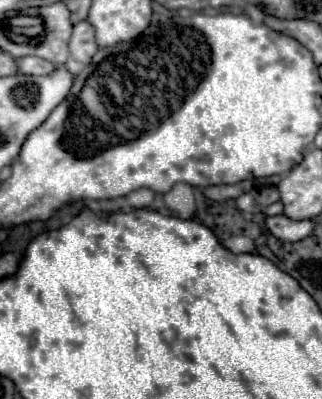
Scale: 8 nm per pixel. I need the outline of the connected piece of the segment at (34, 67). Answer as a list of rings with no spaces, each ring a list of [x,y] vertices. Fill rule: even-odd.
[[[28,56],[28,58],[18,58],[18,70],[20,74],[32,74],[32,76],[44,76],[44,74],[52,74],[52,70],[56,70],[56,66],[44,58],[36,58],[36,56]]]

